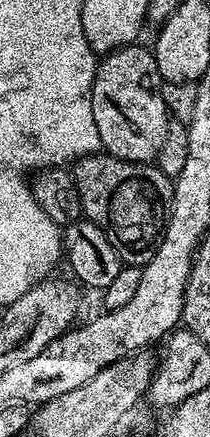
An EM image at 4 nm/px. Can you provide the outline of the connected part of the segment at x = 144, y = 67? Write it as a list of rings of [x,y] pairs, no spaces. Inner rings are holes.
[[[143,44],[122,46],[111,54],[102,55],[95,68],[95,79],[91,89],[93,120],[97,123],[97,136],[101,136],[101,147],[114,158],[126,162],[154,163],[161,152],[169,121],[168,110],[162,99],[161,90],[164,80],[157,72],[157,60],[150,49]]]

